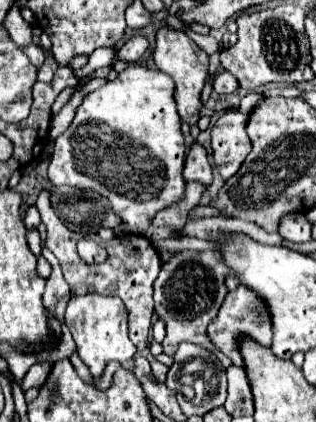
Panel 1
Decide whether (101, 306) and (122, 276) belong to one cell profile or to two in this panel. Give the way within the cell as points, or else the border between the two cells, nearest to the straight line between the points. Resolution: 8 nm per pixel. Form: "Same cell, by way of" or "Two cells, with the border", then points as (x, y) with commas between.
Two cells, with the border (72, 298), (98, 294), (118, 296), (122, 299), (127, 309), (129, 338), (137, 347), (137, 352), (139, 353)

